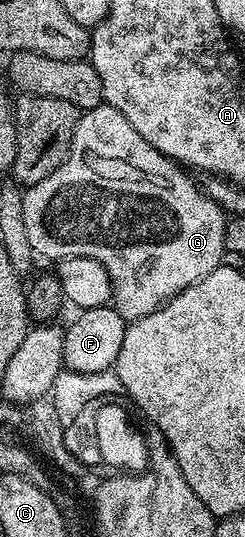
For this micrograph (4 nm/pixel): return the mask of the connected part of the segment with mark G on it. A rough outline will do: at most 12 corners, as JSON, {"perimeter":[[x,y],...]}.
{"perimeter":[[116,108],[25,188],[39,256],[127,321],[224,263],[228,218]]}

